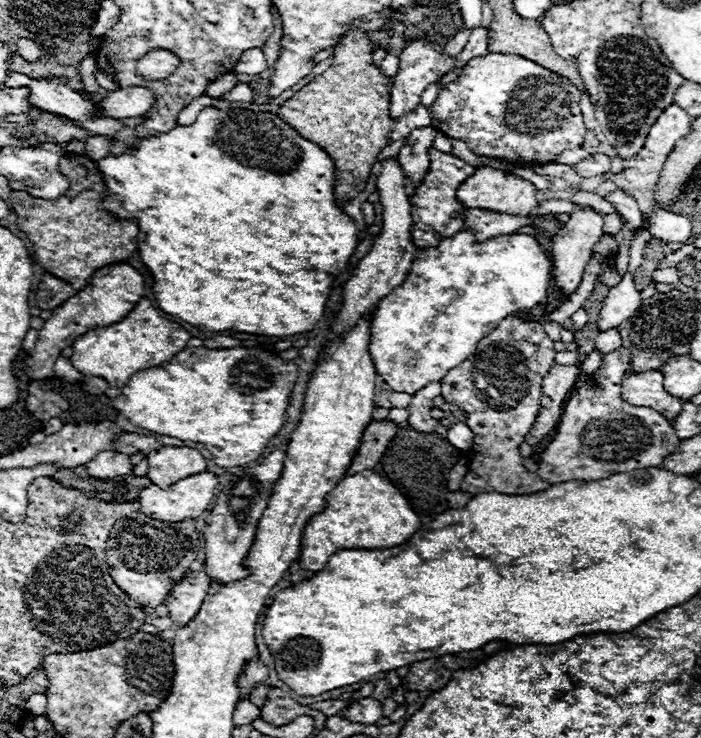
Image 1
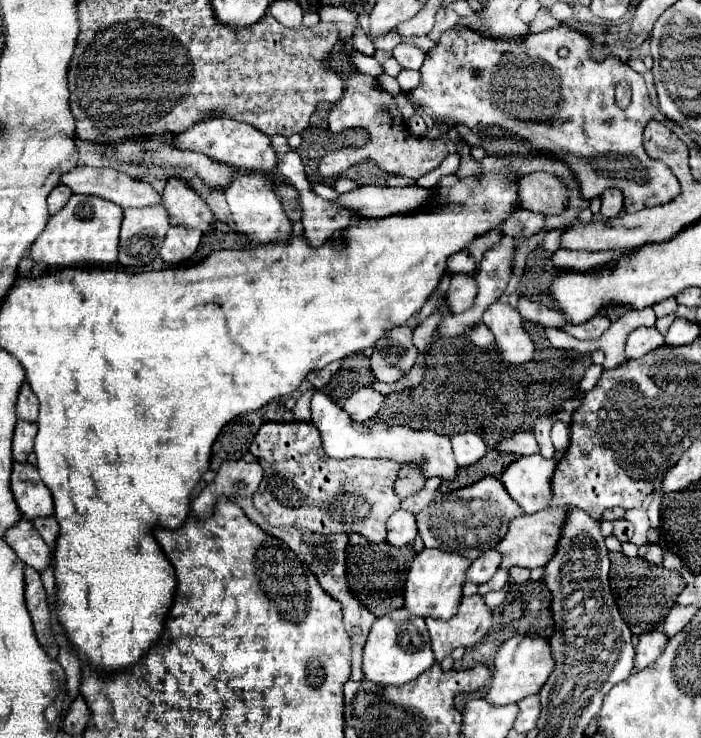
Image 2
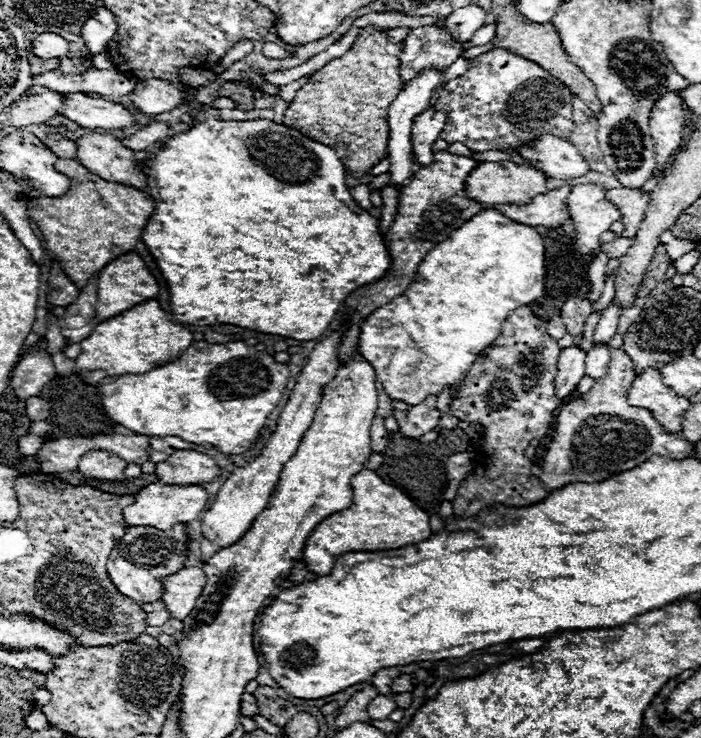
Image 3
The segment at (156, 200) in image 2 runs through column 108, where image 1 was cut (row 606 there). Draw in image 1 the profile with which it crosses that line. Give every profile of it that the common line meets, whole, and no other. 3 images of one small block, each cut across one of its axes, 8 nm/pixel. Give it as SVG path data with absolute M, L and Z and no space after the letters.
M192 572L180 580L168 594L168 614L176 626L186 626L200 610L208 594L208 576L204 572Z

